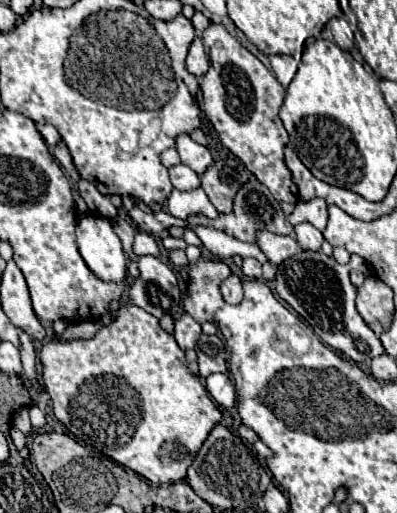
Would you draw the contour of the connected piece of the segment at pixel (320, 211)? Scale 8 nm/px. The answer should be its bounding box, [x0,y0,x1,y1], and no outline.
[288,197,328,229]

